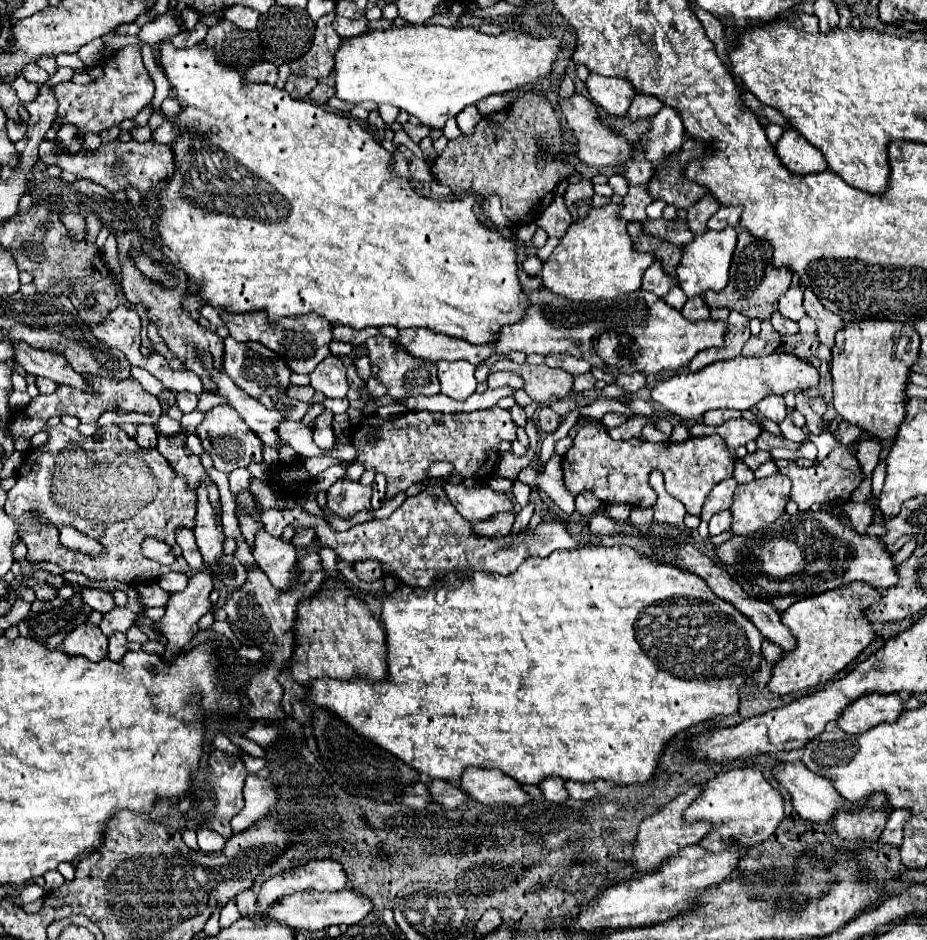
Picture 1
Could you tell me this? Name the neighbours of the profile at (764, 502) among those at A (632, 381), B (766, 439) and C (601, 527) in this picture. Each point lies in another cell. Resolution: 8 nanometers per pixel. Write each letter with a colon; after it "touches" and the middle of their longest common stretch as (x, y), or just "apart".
A: apart
B: apart
C: apart

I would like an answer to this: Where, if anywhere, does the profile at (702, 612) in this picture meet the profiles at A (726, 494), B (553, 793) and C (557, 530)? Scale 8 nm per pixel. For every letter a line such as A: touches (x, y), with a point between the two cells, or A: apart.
A: apart
B: touches (552, 776)
C: touches (517, 567)

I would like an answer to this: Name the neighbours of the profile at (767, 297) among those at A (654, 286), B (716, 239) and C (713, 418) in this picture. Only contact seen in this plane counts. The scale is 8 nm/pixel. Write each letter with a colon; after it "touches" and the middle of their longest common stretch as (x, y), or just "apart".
A: apart
B: touches (728, 270)
C: apart

